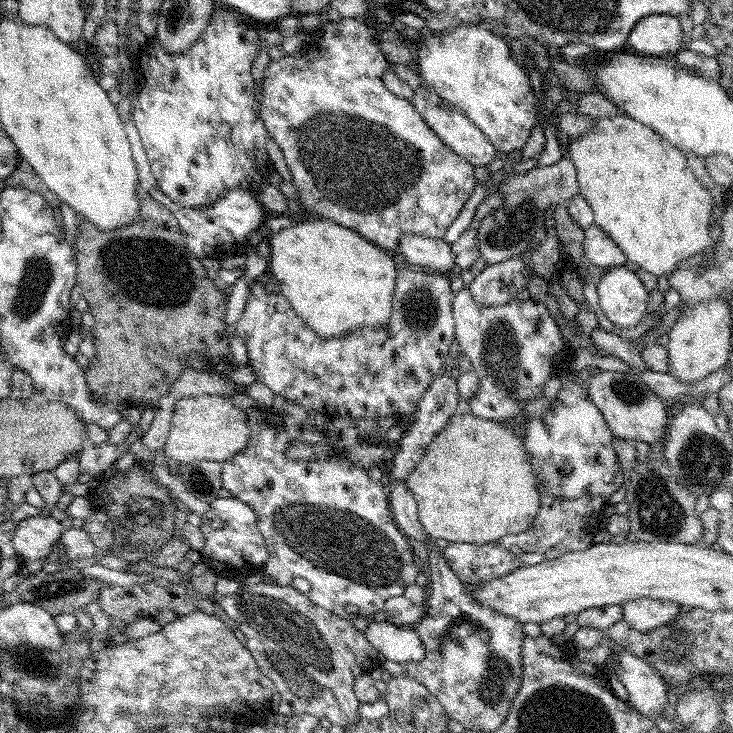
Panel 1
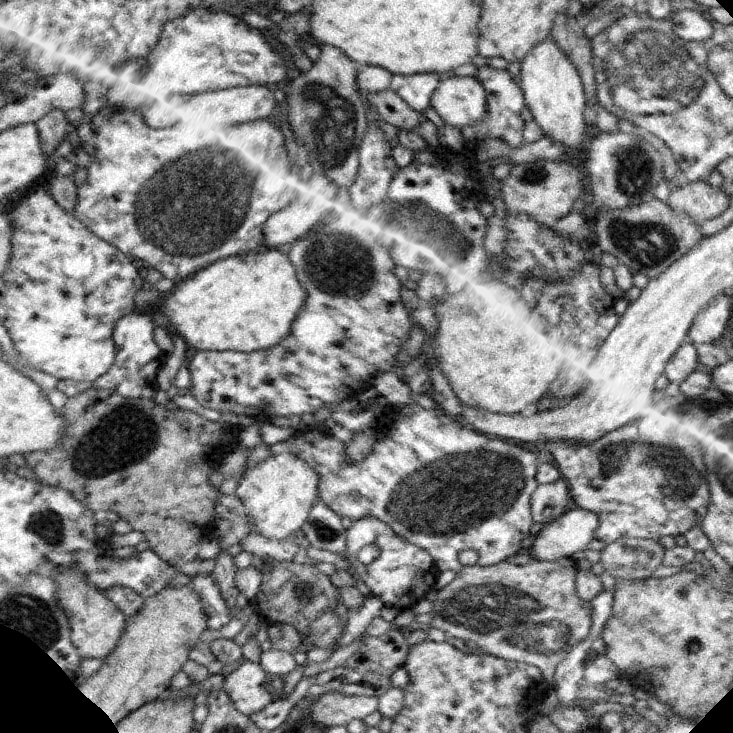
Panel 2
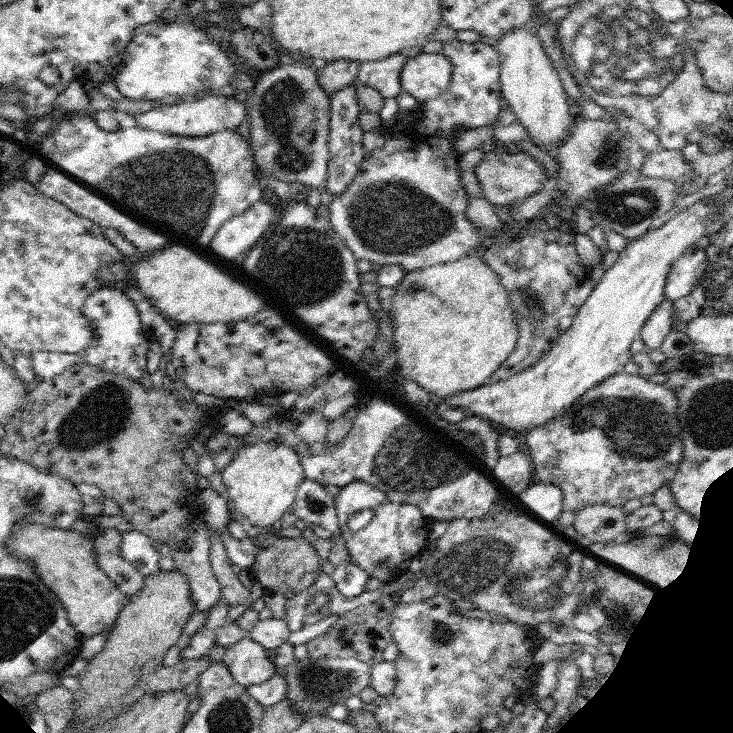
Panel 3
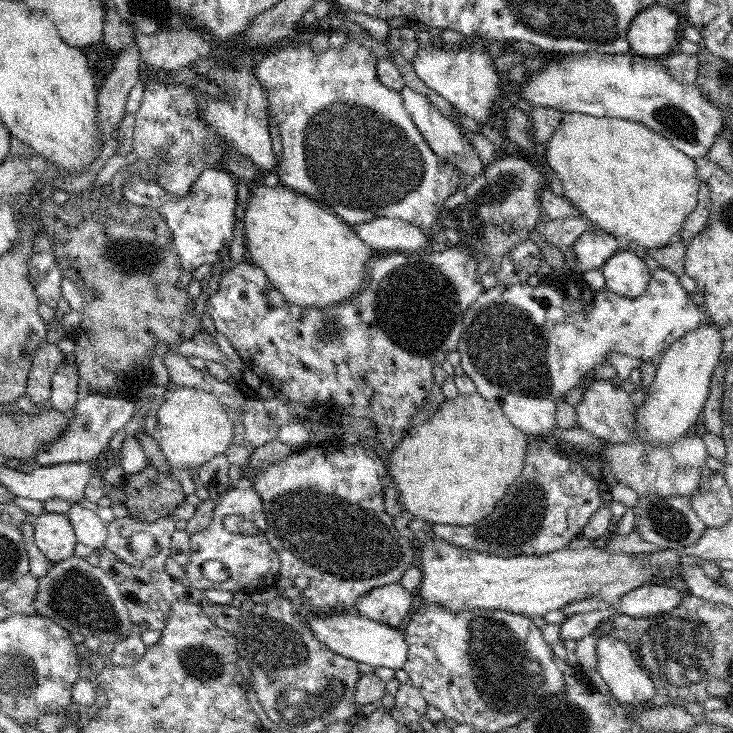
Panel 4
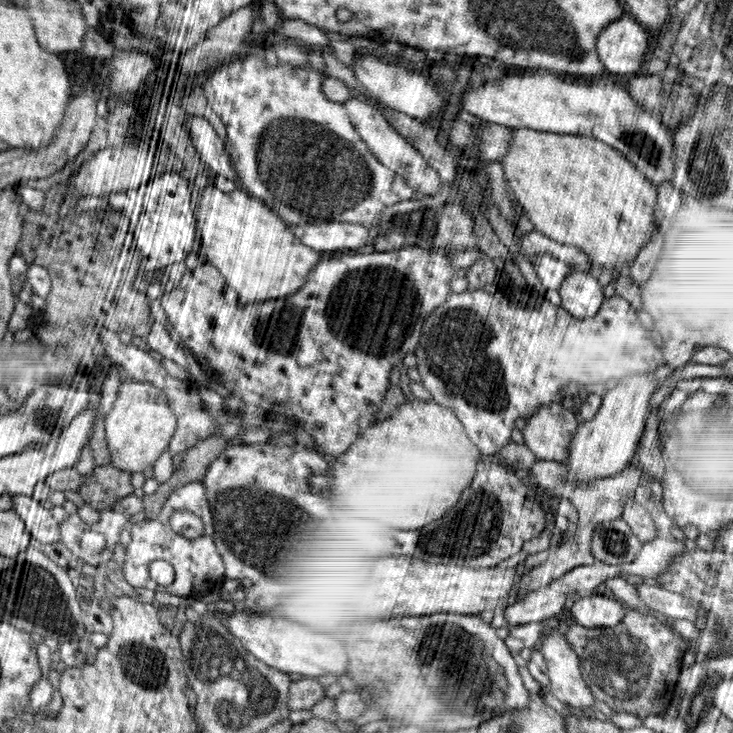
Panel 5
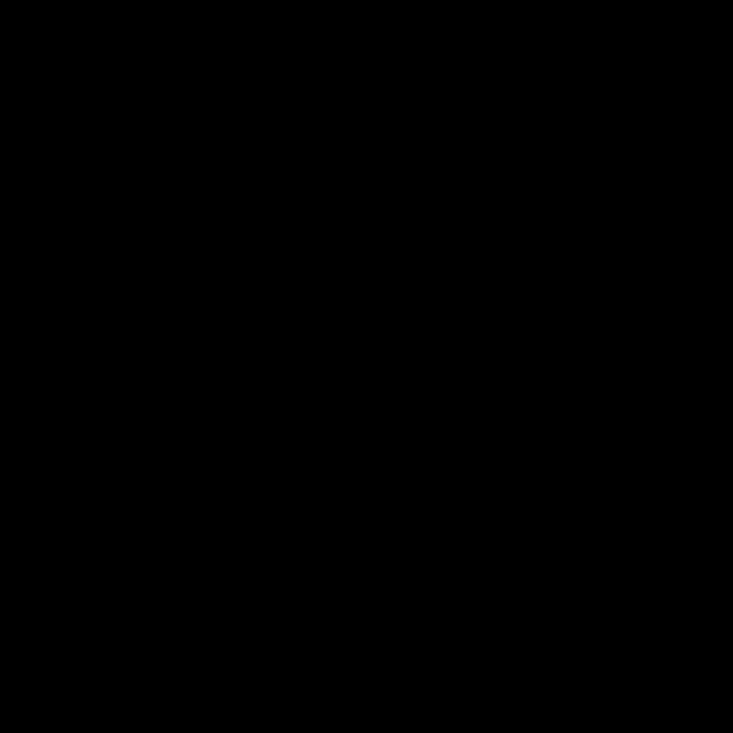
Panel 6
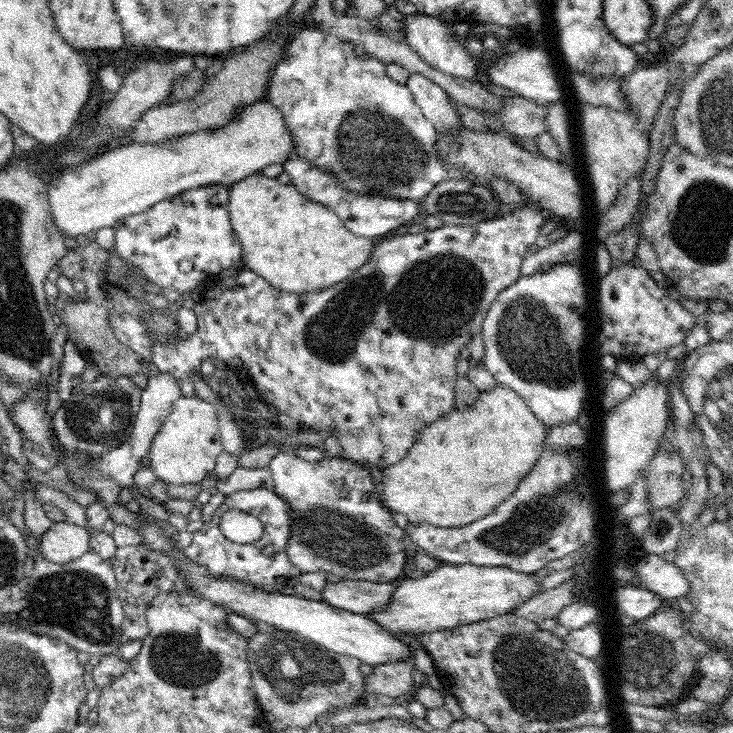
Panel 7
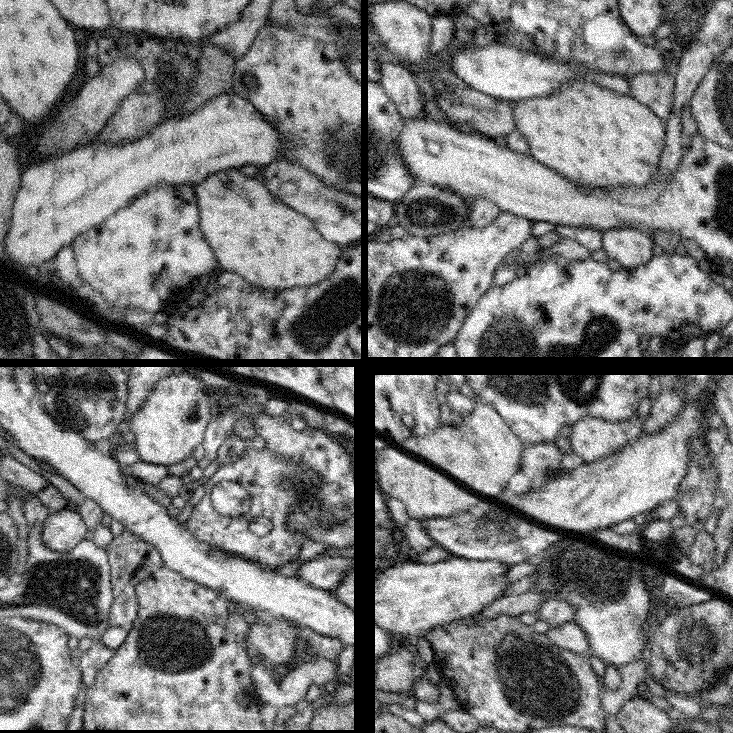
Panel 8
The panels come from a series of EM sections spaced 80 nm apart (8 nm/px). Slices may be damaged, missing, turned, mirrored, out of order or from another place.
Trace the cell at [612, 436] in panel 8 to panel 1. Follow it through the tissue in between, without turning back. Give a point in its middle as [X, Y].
[633, 412]

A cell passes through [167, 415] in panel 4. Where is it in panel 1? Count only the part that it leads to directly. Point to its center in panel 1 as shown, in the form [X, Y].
[206, 429]

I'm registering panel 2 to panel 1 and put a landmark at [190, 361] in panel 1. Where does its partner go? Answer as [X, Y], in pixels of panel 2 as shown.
[214, 458]

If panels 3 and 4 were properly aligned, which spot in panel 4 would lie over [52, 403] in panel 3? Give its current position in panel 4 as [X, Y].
[117, 216]

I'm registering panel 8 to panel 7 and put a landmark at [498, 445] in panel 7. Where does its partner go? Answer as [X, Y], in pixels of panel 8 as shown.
[480, 464]

